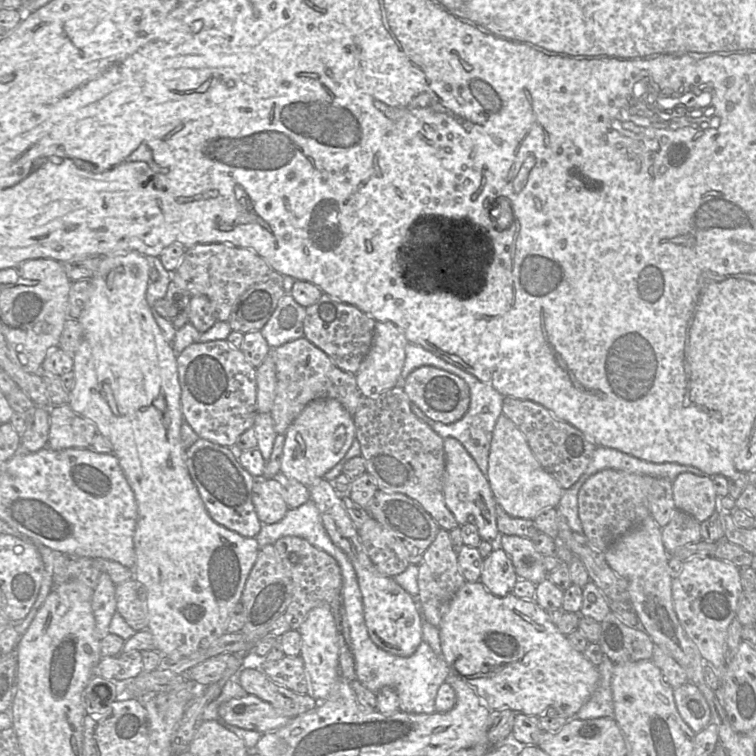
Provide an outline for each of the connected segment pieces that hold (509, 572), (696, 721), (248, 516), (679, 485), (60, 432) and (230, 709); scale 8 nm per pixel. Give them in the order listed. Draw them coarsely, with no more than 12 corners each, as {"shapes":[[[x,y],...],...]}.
{"shapes":[[[502,549],[483,560],[480,582],[504,597],[518,580]],[[693,683],[675,688],[681,718],[695,734],[711,723],[710,707]],[[199,438],[185,450],[210,517],[243,537],[262,527],[256,478],[236,447]],[[708,475],[672,480],[676,509],[699,523],[722,511]],[[68,404],[49,409],[47,447],[89,448],[98,430]],[[250,694],[224,702],[226,723],[261,734],[290,720]]]}

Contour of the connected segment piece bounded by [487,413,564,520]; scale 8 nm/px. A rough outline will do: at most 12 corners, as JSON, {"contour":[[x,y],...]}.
{"contour":[[503,413],[487,478],[496,503],[534,520],[564,491]]}

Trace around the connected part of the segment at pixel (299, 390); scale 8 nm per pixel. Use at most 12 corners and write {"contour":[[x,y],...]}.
{"contour":[[305,337],[271,348],[270,411],[284,434],[312,401],[351,416],[366,398],[354,374]]}

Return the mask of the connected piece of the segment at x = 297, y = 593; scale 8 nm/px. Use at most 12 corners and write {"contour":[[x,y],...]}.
{"contour":[[307,540],[274,547],[292,581],[284,613],[291,630],[307,614],[341,608],[337,561]]}

